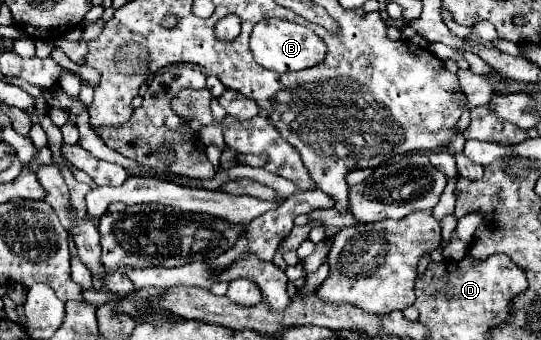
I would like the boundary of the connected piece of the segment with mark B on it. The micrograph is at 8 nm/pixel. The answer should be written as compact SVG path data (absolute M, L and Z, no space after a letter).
M263 19L253 27L251 33L251 51L255 61L265 67L265 69L275 69L277 73L287 73L287 71L299 71L299 69L309 69L317 63L321 63L327 55L327 45L319 35L315 35L311 29L297 25L287 19Z

